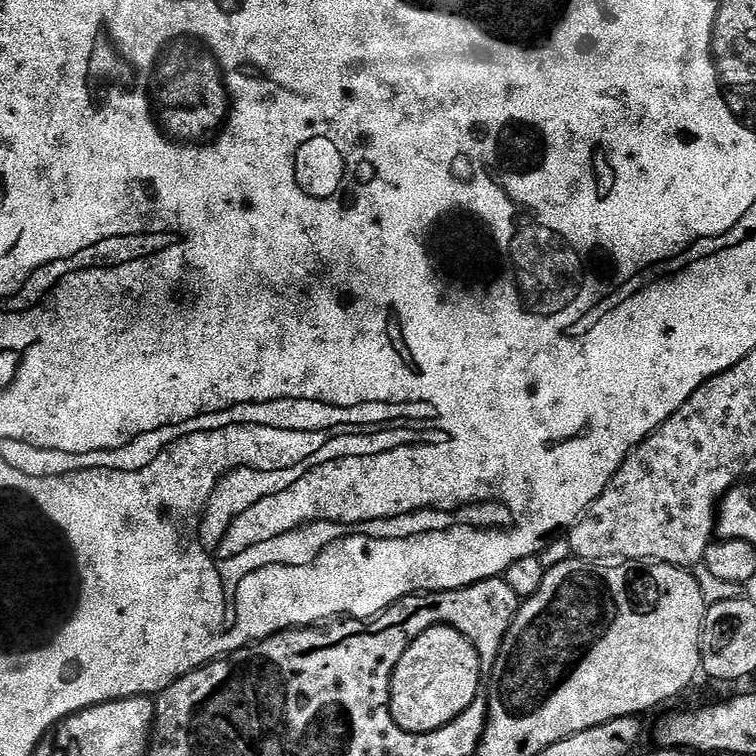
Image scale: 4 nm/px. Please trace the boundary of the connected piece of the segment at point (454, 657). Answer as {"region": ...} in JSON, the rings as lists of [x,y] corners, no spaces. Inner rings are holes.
{"region":[[[439,624],[426,634],[418,634],[414,642],[402,654],[398,666],[392,675],[392,717],[402,730],[413,732],[414,734],[426,734],[454,722],[458,714],[462,714],[471,706],[480,693],[480,679],[486,675],[486,669],[480,663],[480,655],[475,646],[456,628],[451,628],[448,624]]]}

